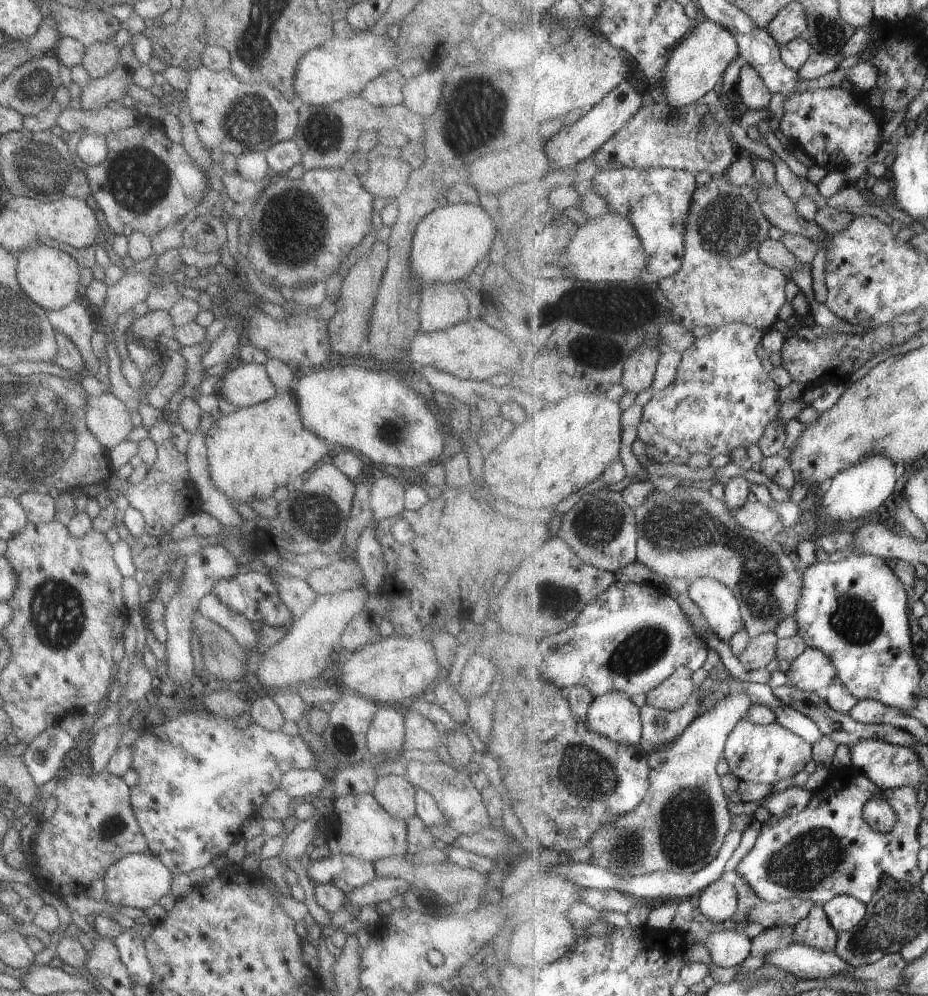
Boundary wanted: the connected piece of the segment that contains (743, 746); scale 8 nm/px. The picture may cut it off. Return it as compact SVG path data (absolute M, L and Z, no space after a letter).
M745 717L729 735L725 756L730 772L739 781L753 781L772 786L779 780L793 779L796 774L803 772L805 766L814 760L814 746L777 720L762 725Z

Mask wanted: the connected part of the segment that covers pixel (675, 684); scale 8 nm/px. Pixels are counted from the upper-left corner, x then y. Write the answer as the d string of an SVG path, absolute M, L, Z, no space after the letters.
M681 667L665 682L646 694L647 705L666 711L678 711L690 701L696 690L693 671L689 667Z

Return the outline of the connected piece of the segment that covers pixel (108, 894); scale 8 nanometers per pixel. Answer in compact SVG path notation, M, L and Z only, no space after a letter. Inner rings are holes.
M149 852L131 853L121 857L105 869L102 876L104 884L102 899L112 905L145 910L156 904L161 896L169 892L172 878L171 871L167 870L167 867L163 866L156 856Z

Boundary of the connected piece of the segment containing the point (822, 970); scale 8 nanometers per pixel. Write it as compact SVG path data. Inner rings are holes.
M795 942L769 953L766 962L792 972L800 979L826 979L851 968L843 957L834 952L827 953Z

